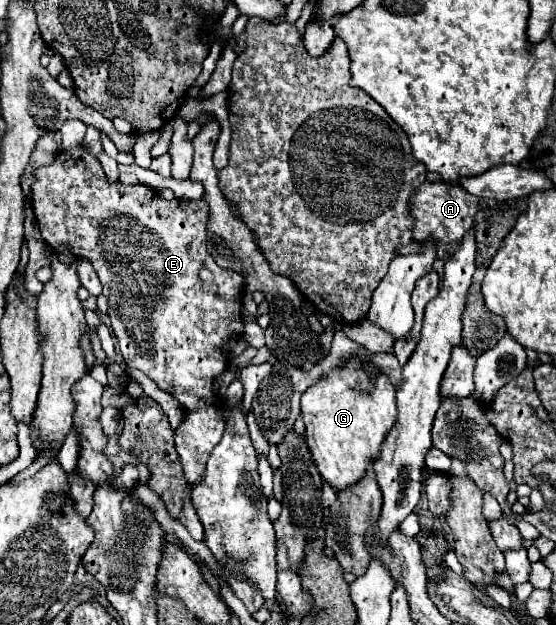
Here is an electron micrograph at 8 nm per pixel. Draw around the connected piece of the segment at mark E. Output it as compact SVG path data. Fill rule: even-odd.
M73 147L73 149L65 149L61 151L53 163L49 165L43 165L41 169L37 169L37 173L33 173L33 189L31 189L31 203L33 203L33 209L35 209L35 217L37 217L37 225L39 225L39 231L41 231L41 237L43 241L55 249L55 251L63 251L65 245L73 251L73 255L77 257L85 257L93 263L101 283L103 283L103 295L107 295L107 301L109 301L109 319L111 319L111 327L113 327L113 333L119 341L119 349L121 349L121 355L125 359L125 363L129 367L135 367L139 371L143 371L151 381L157 383L157 387L165 393L169 393L171 397L175 397L183 407L185 407L185 419L179 423L179 427L175 429L175 445L177 445L177 453L181 457L181 463L183 463L183 473L185 473L185 479L189 479L193 485L199 483L203 477L205 477L205 465L207 465L207 459L213 451L213 447L221 441L223 433L225 433L225 399L221 395L215 393L215 379L227 371L229 367L229 357L225 355L223 351L223 345L227 345L231 339L239 339L243 337L243 287L245 287L245 275L235 271L235 269L221 269L217 267L217 263L213 261L213 257L209 255L207 251L207 223L209 223L209 205L203 201L203 199L197 199L197 201L185 201L185 199L173 199L173 201L165 201L159 197L159 193L147 185L125 185L125 183L109 183L107 177L105 177L105 171L99 163L99 159L89 153L85 147ZM201 267L209 267L215 275L215 281L211 287L205 287L201 281L199 281L199 269Z

